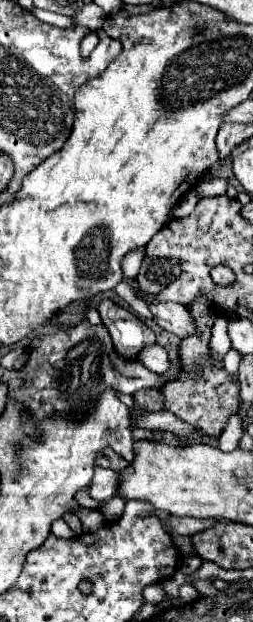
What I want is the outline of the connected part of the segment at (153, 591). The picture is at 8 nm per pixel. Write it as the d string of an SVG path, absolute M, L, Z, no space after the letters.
M156 583L156 585L148 585L146 591L142 591L142 595L144 595L144 601L158 605L158 603L164 599L164 589L160 587L160 583Z

